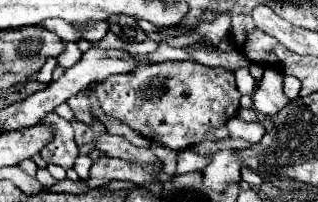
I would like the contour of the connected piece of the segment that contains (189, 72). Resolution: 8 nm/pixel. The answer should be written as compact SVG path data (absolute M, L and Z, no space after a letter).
M165 61L157 65L141 65L133 73L111 75L97 87L97 99L101 109L127 123L131 129L141 133L143 137L171 147L175 151L193 147L205 139L221 141L229 137L227 121L239 113L239 97L241 93L235 87L235 73L229 69L213 69L193 61Z

